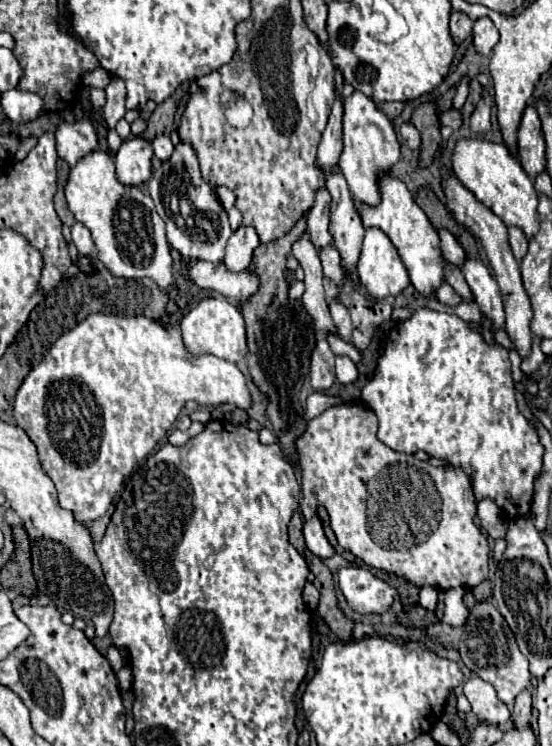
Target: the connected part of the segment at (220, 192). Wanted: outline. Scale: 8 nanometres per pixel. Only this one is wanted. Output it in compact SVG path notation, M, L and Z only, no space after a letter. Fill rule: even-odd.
M216 186L216 188L214 188L214 194L216 194L218 202L222 202L222 206L224 206L226 212L228 212L228 210L234 206L234 202L236 202L236 196L234 196L232 190L228 190L226 186Z

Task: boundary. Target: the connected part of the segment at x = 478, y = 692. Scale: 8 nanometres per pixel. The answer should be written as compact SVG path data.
M472 676L464 682L464 696L468 698L472 712L478 716L480 722L486 724L506 724L510 720L510 710L496 698L496 690L492 684L484 682L478 676Z

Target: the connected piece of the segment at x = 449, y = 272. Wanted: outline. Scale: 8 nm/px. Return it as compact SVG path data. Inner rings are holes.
M448 264L448 268L446 268L446 280L448 280L448 284L460 294L462 302L466 302L466 304L474 302L474 300L472 300L472 292L470 292L470 288L468 288L468 284L466 284L462 272L460 272L456 266Z

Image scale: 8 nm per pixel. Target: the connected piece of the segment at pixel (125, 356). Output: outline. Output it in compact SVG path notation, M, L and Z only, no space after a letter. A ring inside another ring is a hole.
M90 314L76 328L62 334L44 360L30 370L16 394L14 418L32 442L36 442L40 462L58 488L60 506L72 510L76 520L90 526L92 520L108 510L124 478L130 476L156 442L170 432L188 400L196 400L202 406L228 402L242 410L252 406L246 376L238 366L212 354L190 356L184 350L180 330L164 328L144 316L122 318Z

